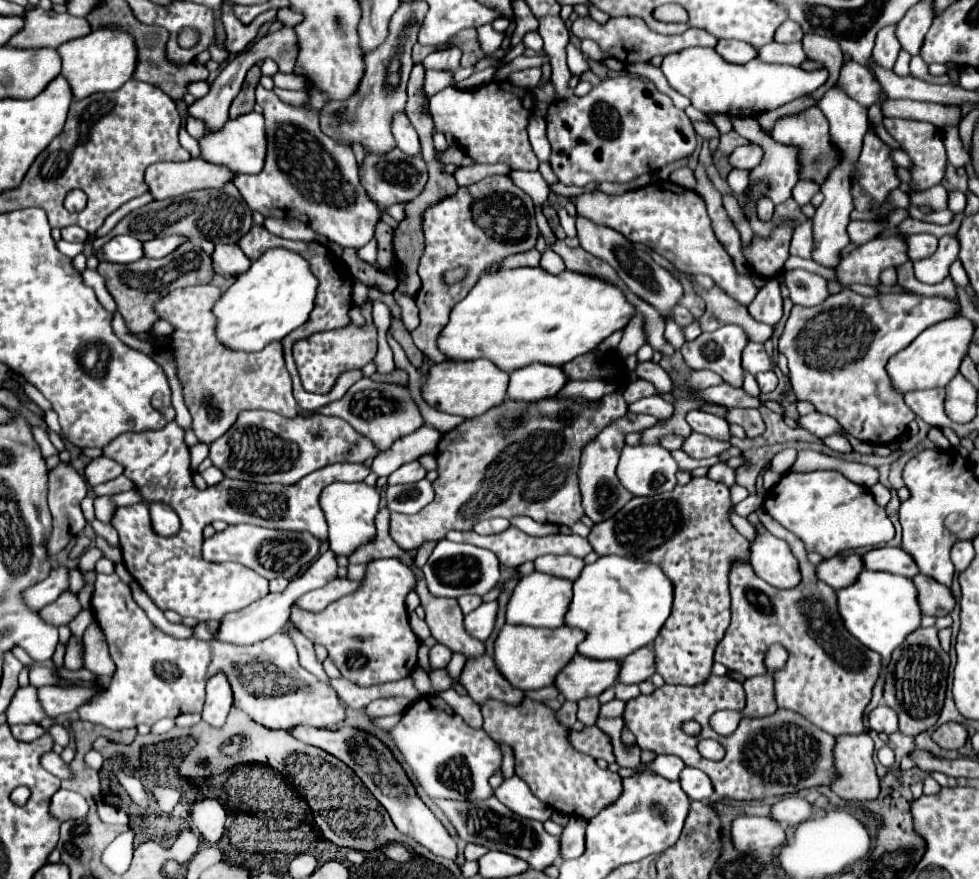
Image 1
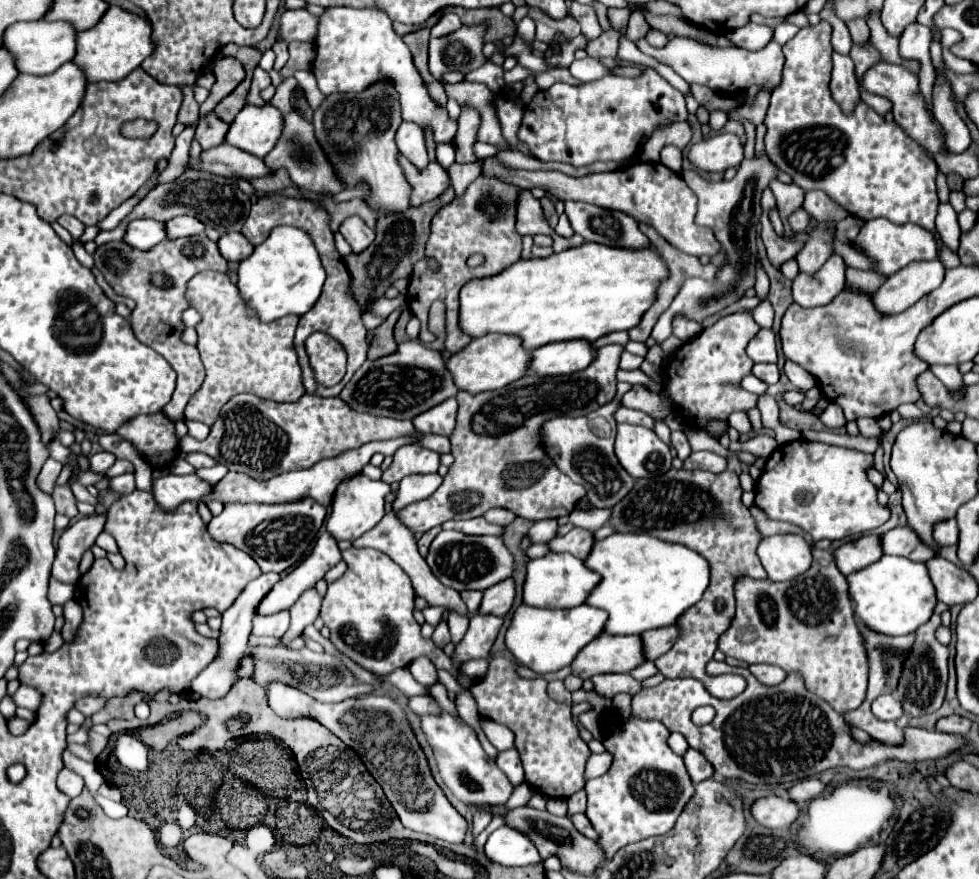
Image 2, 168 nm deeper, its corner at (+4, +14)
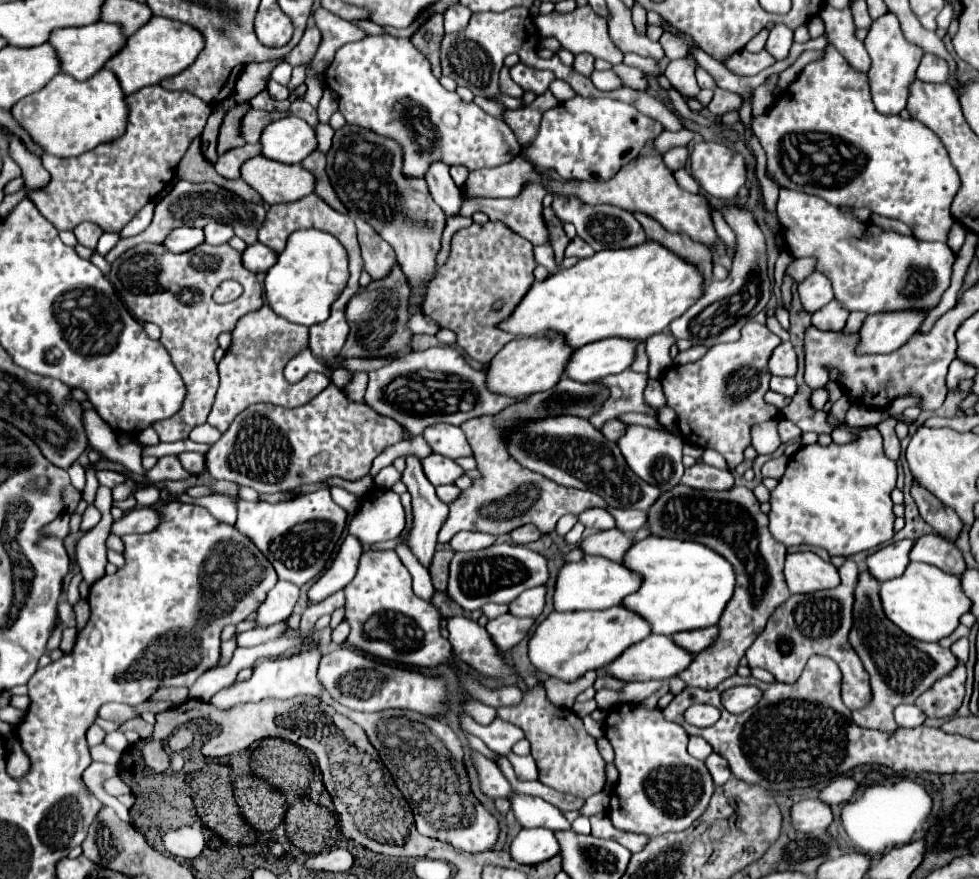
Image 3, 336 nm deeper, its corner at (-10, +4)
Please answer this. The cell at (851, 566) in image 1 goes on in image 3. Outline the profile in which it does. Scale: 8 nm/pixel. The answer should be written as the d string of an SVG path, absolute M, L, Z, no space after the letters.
M901 540L901 542L889 544L889 546L883 546L881 550L867 556L865 566L871 572L871 576L879 582L897 578L905 572L907 564L909 564L911 546L913 546L911 540Z

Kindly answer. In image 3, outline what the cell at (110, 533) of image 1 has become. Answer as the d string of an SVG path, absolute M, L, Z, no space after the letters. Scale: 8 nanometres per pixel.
M73 462L69 468L67 468L69 476L71 476L71 484L81 492L85 488L85 468L79 464L79 462Z

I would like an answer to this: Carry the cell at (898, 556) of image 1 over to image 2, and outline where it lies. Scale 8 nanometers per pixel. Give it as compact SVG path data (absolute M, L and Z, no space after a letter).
M899 526L899 528L893 528L887 534L883 534L881 546L883 546L885 554L905 556L915 562L927 562L933 556L937 556L937 552L933 548L929 548L927 544L923 544L909 526Z

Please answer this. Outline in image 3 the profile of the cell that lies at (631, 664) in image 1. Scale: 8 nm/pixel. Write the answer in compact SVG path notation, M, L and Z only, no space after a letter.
M709 626L709 628L701 628L701 630L677 632L671 638L675 640L675 644L679 644L689 654L699 654L701 650L705 650L717 638L717 634L719 634L717 626Z

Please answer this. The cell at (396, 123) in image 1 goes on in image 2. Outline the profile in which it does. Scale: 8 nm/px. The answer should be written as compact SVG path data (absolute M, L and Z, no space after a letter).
M401 124L397 130L397 146L399 152L417 168L417 170L425 170L429 164L429 156L427 156L427 146L425 146L425 134L421 132L421 128L417 128L417 124Z

